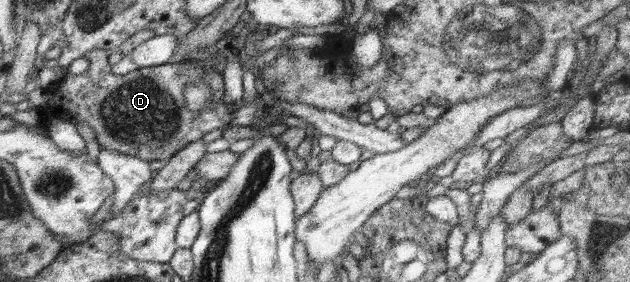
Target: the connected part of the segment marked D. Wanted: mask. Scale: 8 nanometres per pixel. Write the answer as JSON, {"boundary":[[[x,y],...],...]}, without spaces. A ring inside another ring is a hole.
{"boundary":[[[101,48],[87,52],[85,58],[89,60],[89,67],[85,72],[67,73],[64,79],[47,88],[49,104],[39,109],[45,122],[40,126],[47,128],[48,118],[55,117],[75,125],[81,121],[93,128],[101,148],[151,163],[151,160],[166,162],[207,132],[230,125],[232,113],[225,106],[224,80],[216,67],[208,67],[204,60],[197,64],[183,60],[181,64],[176,61],[156,67],[139,67],[128,75],[117,75],[111,72],[110,53]],[[191,84],[207,84],[211,88],[211,102],[199,111],[191,111],[183,103],[183,90]]]}

